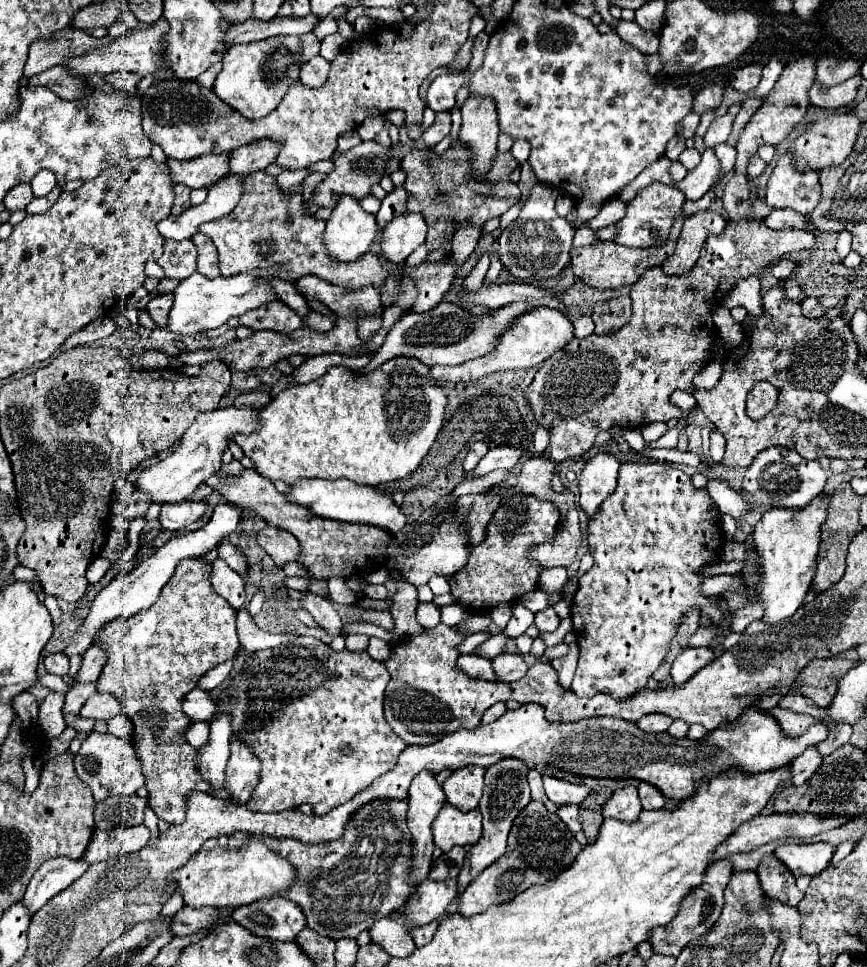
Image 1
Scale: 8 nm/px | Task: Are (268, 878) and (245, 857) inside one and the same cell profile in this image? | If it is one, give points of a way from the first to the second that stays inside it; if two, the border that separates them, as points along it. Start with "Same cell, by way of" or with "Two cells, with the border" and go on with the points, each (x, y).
Same cell, by way of (257, 867)

